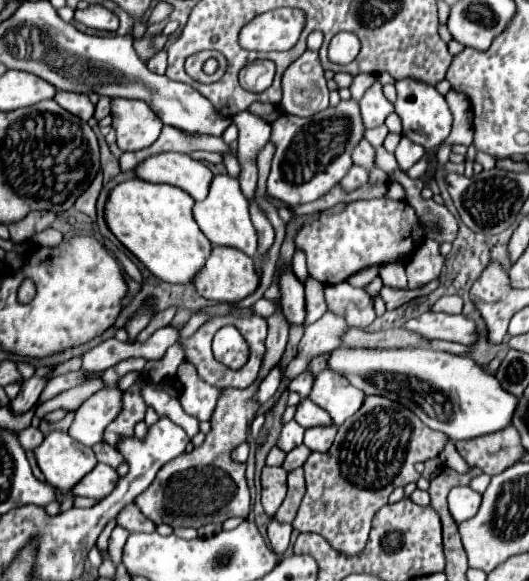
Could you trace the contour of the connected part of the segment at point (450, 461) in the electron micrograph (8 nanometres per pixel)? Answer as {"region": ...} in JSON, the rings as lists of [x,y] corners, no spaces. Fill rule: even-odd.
{"region":[[[448,441],[448,445],[444,447],[444,451],[442,451],[442,455],[440,455],[440,463],[446,465],[446,467],[450,467],[450,469],[454,469],[456,473],[468,473],[468,471],[472,469],[472,467],[460,457],[460,453],[456,451],[454,441]]]}

